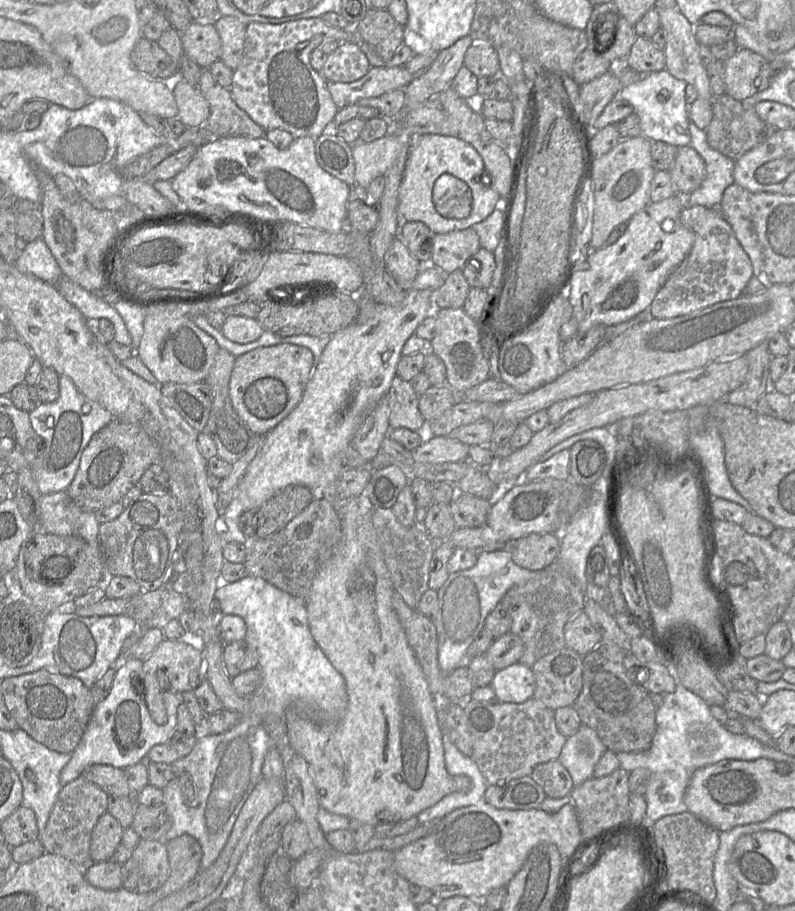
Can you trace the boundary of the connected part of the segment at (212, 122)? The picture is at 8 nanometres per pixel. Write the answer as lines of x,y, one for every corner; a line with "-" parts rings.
202,68
201,70
199,89
209,104
210,114
204,126
213,138
259,138
265,136
265,131
236,105
231,97
230,90
218,84
208,68

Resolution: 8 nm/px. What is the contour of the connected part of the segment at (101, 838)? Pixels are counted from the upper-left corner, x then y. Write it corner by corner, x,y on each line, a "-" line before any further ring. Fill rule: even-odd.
109,812
98,819
91,835
90,854
93,863
112,860
117,846
122,841
124,828

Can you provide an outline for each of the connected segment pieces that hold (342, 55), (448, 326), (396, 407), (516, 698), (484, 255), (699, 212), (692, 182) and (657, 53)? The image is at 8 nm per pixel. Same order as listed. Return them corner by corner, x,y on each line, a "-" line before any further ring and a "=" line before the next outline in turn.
342,42
338,48
328,54
320,71
330,82
350,83
362,78
371,65
354,42
=
463,308
434,309
436,317
435,335
428,344
428,350
436,354
446,367
446,385
456,393
479,385
490,377
488,361
485,358
478,321
466,314
=
397,375
393,378
387,393
390,430
404,427
417,432
425,431
427,423
418,408
419,397
410,381
=
517,662
496,671
490,686
500,703
524,703
533,698
536,681
532,668
=
480,247
475,254
467,259
462,272
470,287
486,290
492,282
495,267
494,253
=
700,205
685,207
680,213
680,221
694,233
694,243
685,259
657,292
648,308
648,317
674,318
738,298
753,276
749,257
718,209
=
692,147
677,148
674,166
669,172
675,193
688,196
704,181
706,166
703,158
=
637,38
623,65
639,74
659,72
665,68
664,52
658,49
650,39

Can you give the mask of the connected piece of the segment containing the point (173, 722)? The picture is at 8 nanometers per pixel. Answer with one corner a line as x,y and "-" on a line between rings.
125,657
116,667
109,695
95,705
81,741
72,752
70,761
60,772
62,786
80,777
91,765
104,764
125,769
142,761
151,748
172,740
177,725
177,709
183,703
182,693
162,692
167,721
159,725
153,721
140,689
143,661

